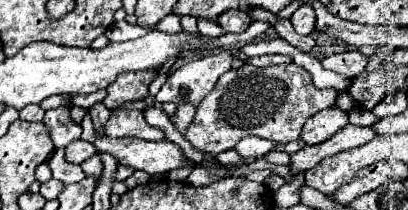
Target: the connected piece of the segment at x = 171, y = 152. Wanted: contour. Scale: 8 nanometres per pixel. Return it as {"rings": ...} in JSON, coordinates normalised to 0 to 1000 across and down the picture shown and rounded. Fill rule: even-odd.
{"rings":[[[213,529],[213,548],[208,548],[208,567],[199,576],[199,605],[203,605],[203,643],[199,643],[199,662],[208,662],[208,671],[223,671],[233,700],[238,700],[238,719],[257,719],[257,729],[272,729],[277,748],[287,748],[287,767],[297,776],[297,786],[316,786],[316,795],[326,795],[326,805],[350,805],[350,814],[360,814],[360,824],[370,824],[370,833],[390,833],[390,824],[409,824],[409,814],[419,814],[419,805],[444,805],[444,795],[468,795],[468,786],[478,786],[478,776],[468,776],[468,757],[458,757],[458,738],[444,719],[444,700],[439,690],[429,690],[424,671],[414,671],[414,662],[400,662],[400,671],[358,671],[333,657],[267,657],[243,662],[243,652],[233,652],[233,614],[228,614],[228,595],[223,595],[223,548],[218,548],[218,529]]]}

